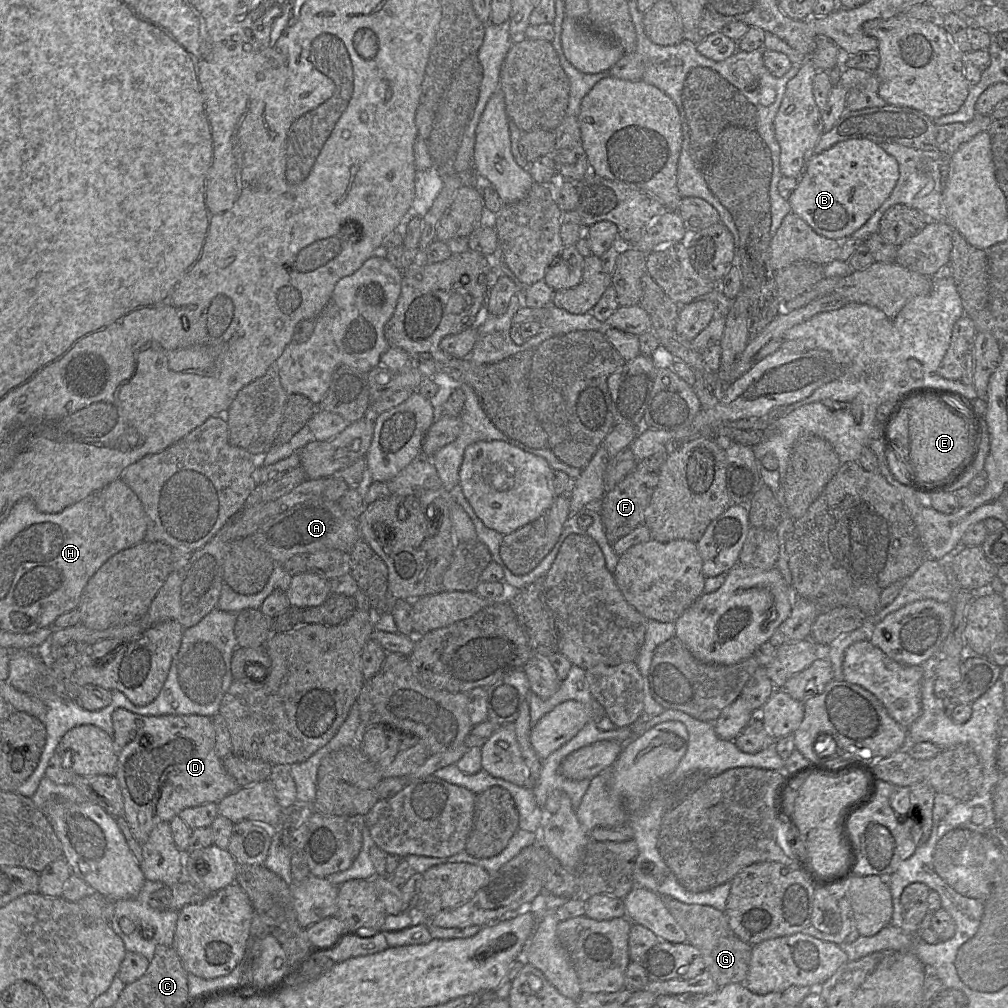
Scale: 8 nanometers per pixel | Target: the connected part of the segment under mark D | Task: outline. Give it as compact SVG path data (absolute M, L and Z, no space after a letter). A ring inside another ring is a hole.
M118 708L112 714L112 723L115 751L118 756L115 777L124 800L123 817L140 845L148 840L156 825L169 823L182 810L207 803L218 803L240 789L237 781L227 773L222 759L216 753L216 732L210 717L199 715L142 716L124 708Z

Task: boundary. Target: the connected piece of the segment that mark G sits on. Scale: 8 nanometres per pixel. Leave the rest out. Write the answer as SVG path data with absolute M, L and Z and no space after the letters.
M660 895L665 907L687 935L687 942L696 947L707 971L717 985L742 983L747 977L751 960L752 945L739 939L730 928L724 912L709 905L687 904L668 895Z

